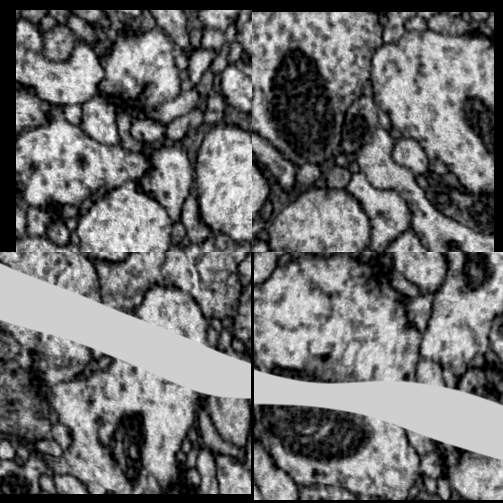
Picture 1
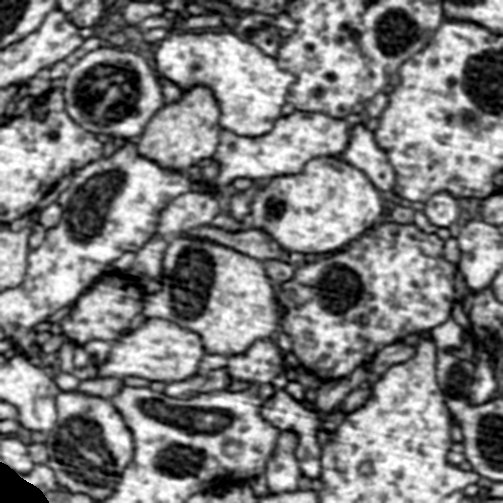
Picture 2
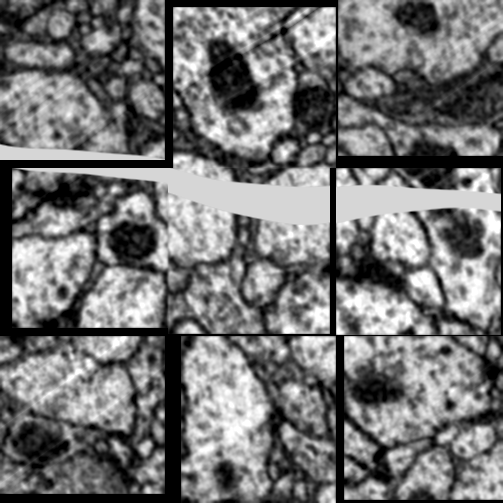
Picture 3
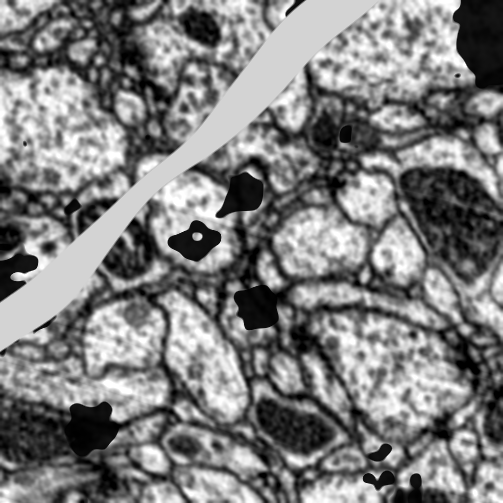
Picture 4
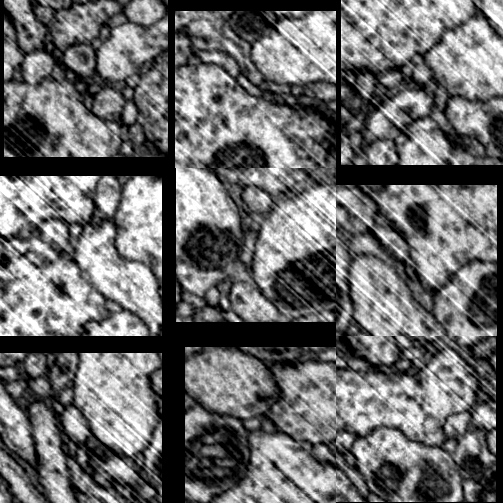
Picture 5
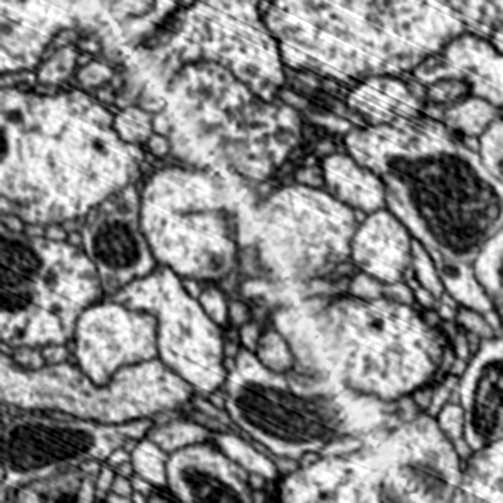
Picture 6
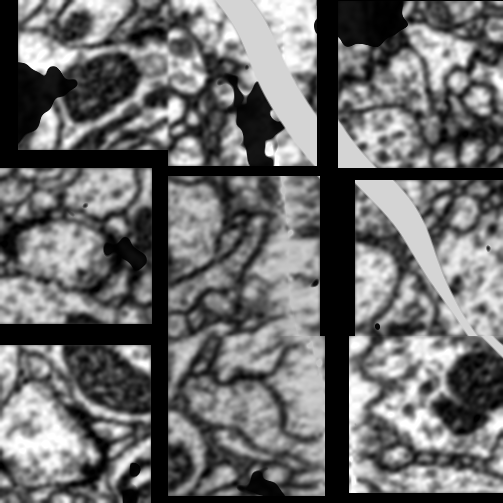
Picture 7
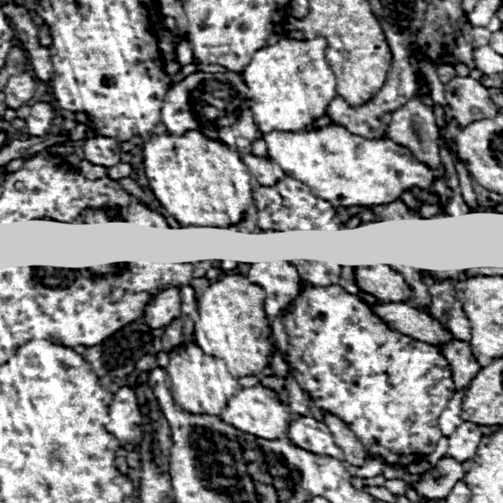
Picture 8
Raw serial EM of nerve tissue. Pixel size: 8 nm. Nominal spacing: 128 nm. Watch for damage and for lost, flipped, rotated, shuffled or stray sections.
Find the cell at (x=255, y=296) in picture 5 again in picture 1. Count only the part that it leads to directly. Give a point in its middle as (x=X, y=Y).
(x=229, y=409)

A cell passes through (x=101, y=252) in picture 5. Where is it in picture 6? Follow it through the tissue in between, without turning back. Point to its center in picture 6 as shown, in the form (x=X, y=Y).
(x=191, y=344)

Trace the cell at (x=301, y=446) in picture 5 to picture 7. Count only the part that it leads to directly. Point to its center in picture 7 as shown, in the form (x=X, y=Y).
(x=37, y=443)

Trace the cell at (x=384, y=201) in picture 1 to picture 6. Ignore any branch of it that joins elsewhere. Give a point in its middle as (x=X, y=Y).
(x=353, y=185)

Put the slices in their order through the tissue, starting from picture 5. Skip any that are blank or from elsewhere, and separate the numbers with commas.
5, 2, 7, 6, 4, 8, 3, 1

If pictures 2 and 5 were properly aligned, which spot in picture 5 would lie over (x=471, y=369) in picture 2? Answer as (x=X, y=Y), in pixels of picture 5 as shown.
(x=237, y=15)

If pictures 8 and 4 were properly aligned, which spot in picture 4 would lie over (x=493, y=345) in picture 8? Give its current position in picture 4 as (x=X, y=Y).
(x=378, y=496)

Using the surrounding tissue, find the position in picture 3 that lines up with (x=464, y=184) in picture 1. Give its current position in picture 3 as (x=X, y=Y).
(x=428, y=85)

